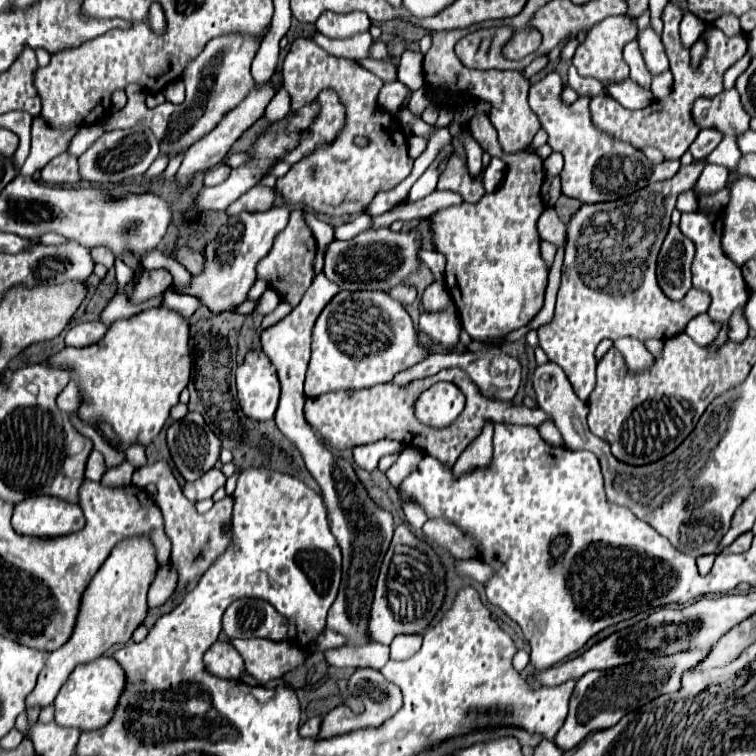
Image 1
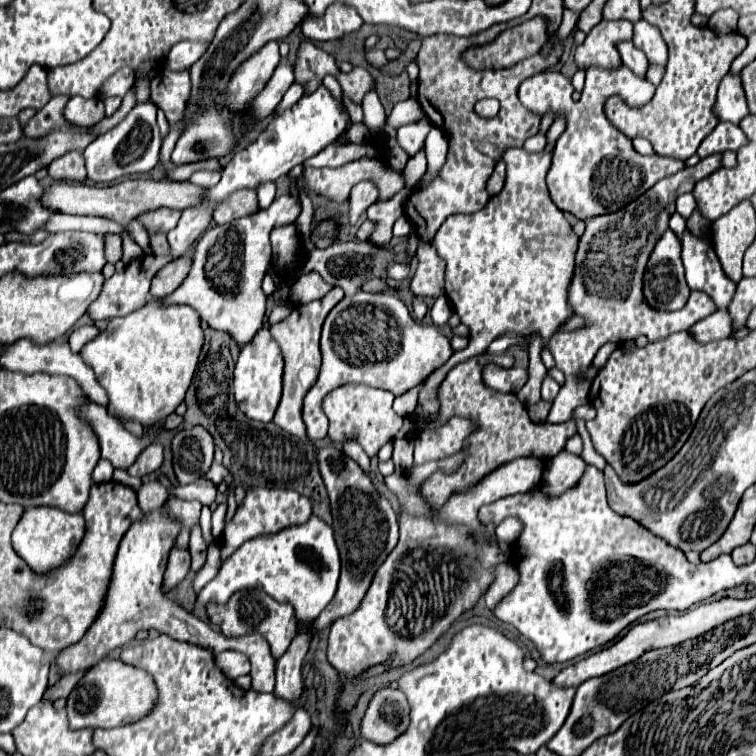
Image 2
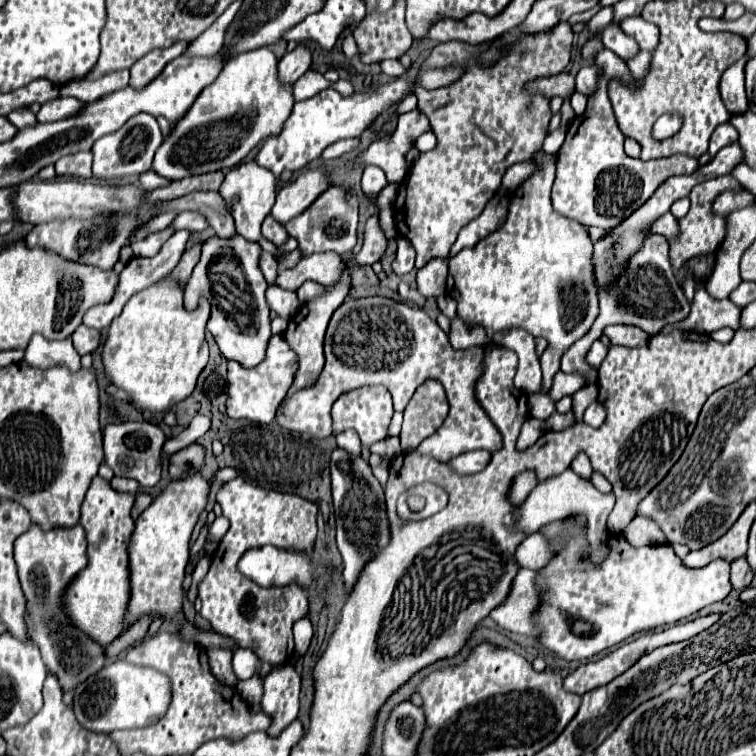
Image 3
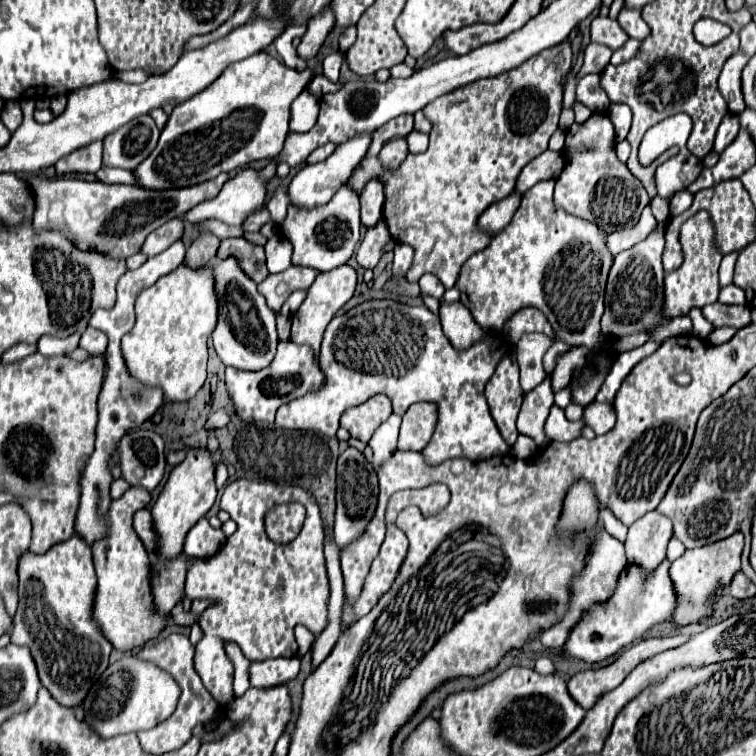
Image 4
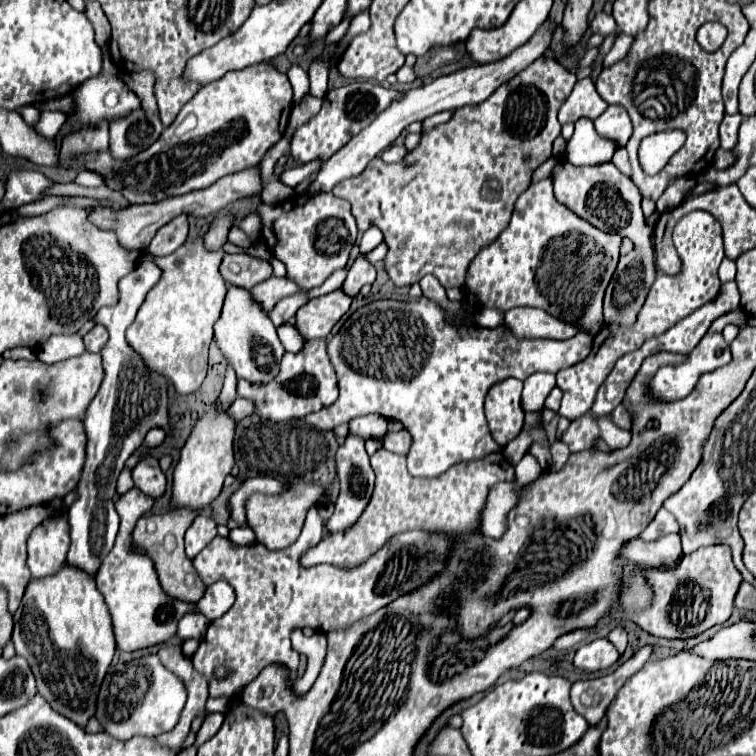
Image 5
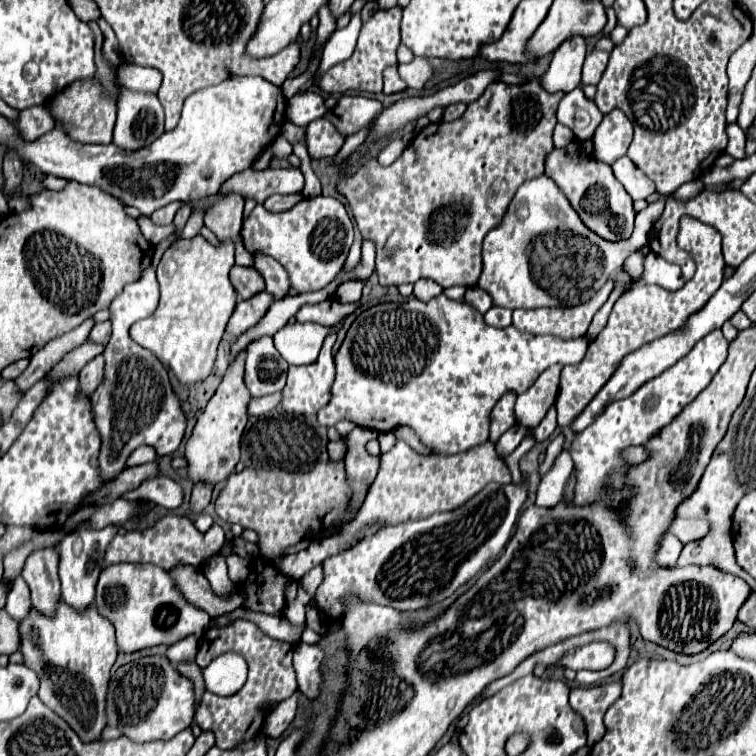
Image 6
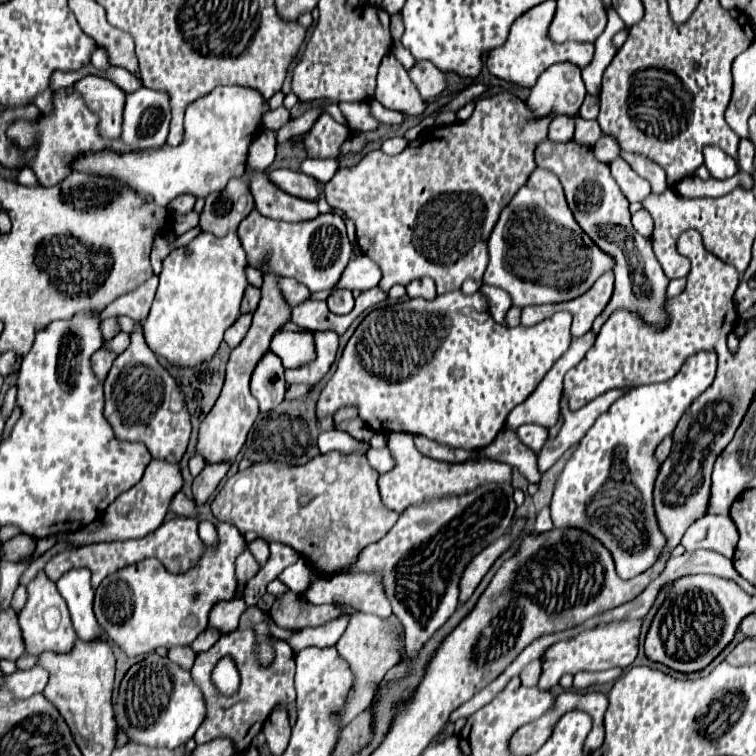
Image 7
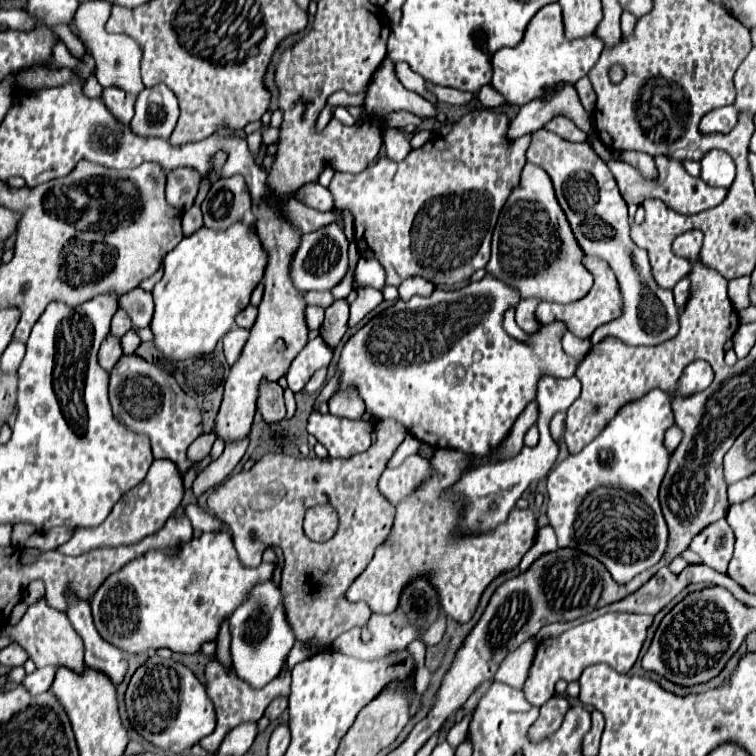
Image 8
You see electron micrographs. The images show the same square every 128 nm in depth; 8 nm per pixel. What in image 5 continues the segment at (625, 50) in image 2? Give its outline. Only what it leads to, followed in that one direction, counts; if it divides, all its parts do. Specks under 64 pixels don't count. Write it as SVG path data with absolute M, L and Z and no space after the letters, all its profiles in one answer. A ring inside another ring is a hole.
M598 12L591 21L590 29L593 33L604 34L604 36L608 36L608 34L616 34L616 22L612 20L610 14L606 14L606 12Z

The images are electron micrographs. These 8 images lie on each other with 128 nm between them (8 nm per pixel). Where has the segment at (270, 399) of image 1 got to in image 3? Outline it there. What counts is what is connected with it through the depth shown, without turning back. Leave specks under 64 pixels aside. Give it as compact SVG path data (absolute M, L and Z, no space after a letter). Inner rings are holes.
M272 336L268 344L268 358L256 368L240 368L238 364L228 362L228 400L226 414L230 418L246 418L260 424L270 424L274 420L274 410L284 400L290 390L298 370L298 356L286 344L282 336Z

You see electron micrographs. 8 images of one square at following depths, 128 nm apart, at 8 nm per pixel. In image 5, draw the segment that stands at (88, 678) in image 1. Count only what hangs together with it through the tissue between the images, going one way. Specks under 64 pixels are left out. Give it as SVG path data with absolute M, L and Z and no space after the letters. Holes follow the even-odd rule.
M156 654L110 666L98 696L96 718L110 736L130 740L134 736L158 736L170 732L186 704L186 688L182 680L166 670Z

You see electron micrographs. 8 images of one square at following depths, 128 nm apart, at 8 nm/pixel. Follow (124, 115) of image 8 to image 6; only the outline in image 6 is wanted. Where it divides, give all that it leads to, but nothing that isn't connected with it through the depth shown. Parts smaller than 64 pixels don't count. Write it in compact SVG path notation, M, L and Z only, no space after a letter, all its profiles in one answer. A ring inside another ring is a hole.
M88 78L88 80L76 80L68 84L68 88L64 88L64 92L60 92L54 98L48 110L54 116L54 120L62 122L64 130L68 132L68 136L72 136L72 140L82 144L112 142L112 130L116 122L116 100L112 100L108 92L104 92L104 86L100 84L100 80Z

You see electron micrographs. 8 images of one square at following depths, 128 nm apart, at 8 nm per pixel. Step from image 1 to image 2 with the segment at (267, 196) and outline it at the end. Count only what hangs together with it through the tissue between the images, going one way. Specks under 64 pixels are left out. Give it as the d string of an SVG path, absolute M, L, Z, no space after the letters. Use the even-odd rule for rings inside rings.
M236 190L234 194L230 194L224 202L220 202L214 212L212 212L212 220L218 226L228 224L230 220L248 216L252 212L256 212L256 192L254 190Z

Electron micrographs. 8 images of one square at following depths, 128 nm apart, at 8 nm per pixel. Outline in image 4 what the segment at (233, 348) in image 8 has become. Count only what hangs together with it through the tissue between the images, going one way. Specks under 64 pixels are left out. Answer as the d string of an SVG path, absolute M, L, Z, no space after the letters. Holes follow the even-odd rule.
M292 266L284 272L270 274L264 282L258 284L258 292L266 296L268 306L274 312L280 312L284 300L294 292L294 290L308 290L316 278L316 272L312 268L300 268Z

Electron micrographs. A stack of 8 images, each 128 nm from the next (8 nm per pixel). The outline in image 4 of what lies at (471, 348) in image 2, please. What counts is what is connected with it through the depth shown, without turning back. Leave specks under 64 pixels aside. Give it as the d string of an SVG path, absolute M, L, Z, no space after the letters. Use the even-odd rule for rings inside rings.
M549 179L538 182L536 186L526 190L522 194L520 208L516 210L510 224L492 238L486 250L472 254L468 262L464 262L460 270L460 280L456 284L462 292L460 302L468 306L480 328L486 332L500 332L508 316L512 316L520 308L534 306L546 314L548 322L556 332L556 338L568 344L586 344L590 350L596 350L604 342L604 334L600 330L600 318L604 312L606 278L614 258L596 224L572 216L562 208L554 206L552 200L554 187L555 180ZM550 378L544 380L536 390L524 396L522 410L518 414L518 432L530 436L538 450L544 450L550 444L550 438L544 434L544 422L554 404L554 392L550 388ZM414 404L402 418L398 450L420 452L436 428L436 408L432 404Z

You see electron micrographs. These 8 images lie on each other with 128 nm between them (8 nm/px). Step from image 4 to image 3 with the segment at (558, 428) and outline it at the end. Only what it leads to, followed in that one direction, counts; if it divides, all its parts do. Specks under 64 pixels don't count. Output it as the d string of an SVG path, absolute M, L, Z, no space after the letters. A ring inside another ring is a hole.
M530 394L528 406L530 406L530 416L538 420L548 420L556 412L556 402L550 396Z

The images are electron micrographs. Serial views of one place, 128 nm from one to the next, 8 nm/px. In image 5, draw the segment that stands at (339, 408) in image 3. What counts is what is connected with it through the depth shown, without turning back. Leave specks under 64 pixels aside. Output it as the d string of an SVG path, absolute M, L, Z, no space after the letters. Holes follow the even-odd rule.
M369 414L351 420L349 422L349 433L364 437L376 439L387 432L387 423L384 417L379 414Z

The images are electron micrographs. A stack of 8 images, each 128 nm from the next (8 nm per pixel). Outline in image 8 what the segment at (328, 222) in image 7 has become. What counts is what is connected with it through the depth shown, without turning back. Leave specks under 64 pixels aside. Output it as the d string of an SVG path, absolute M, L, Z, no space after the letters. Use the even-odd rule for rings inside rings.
M338 224L304 234L304 240L292 262L292 280L298 290L332 290L348 272L348 240Z

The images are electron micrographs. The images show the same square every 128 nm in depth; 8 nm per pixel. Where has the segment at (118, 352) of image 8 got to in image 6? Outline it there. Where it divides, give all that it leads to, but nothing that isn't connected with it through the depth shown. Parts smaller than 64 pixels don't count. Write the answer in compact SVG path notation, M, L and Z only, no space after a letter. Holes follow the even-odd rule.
M96 356L94 360L90 360L82 370L80 370L80 386L82 386L82 394L92 394L100 380L104 378L104 356Z

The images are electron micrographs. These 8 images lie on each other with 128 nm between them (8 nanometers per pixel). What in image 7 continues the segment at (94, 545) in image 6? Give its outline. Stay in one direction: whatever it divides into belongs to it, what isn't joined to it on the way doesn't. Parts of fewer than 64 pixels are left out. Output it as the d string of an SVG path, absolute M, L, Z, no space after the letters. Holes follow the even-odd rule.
M78 568L72 572L66 572L58 580L58 592L66 600L76 634L80 636L82 642L92 642L104 636L100 630L94 612L92 612L92 600L94 600L94 590L90 586L90 572L86 568Z

